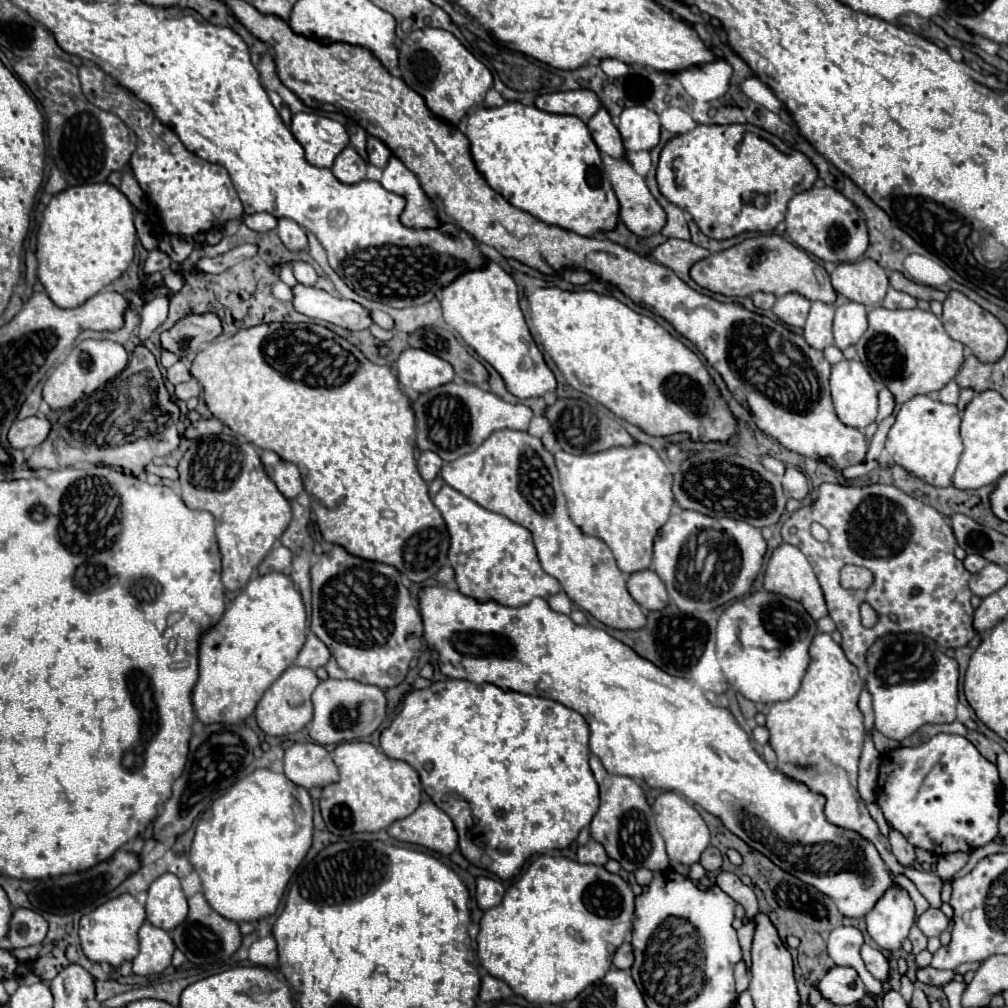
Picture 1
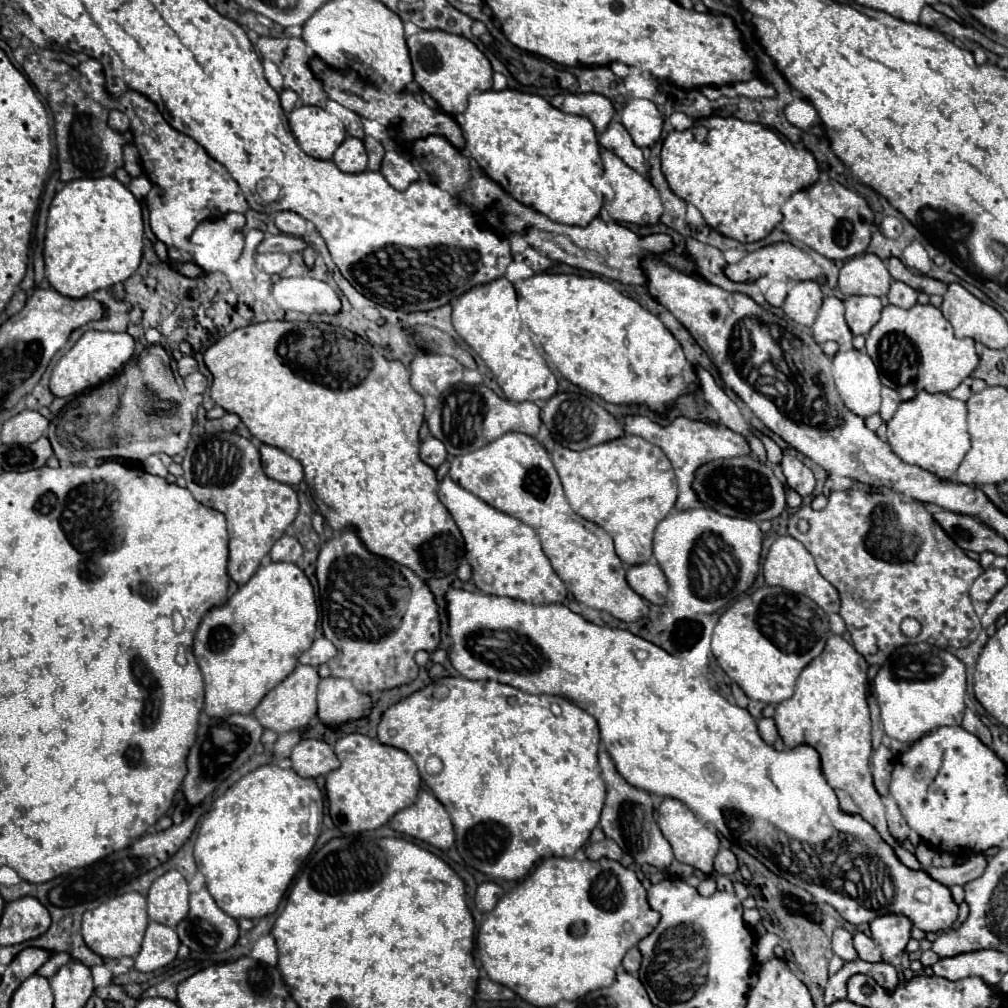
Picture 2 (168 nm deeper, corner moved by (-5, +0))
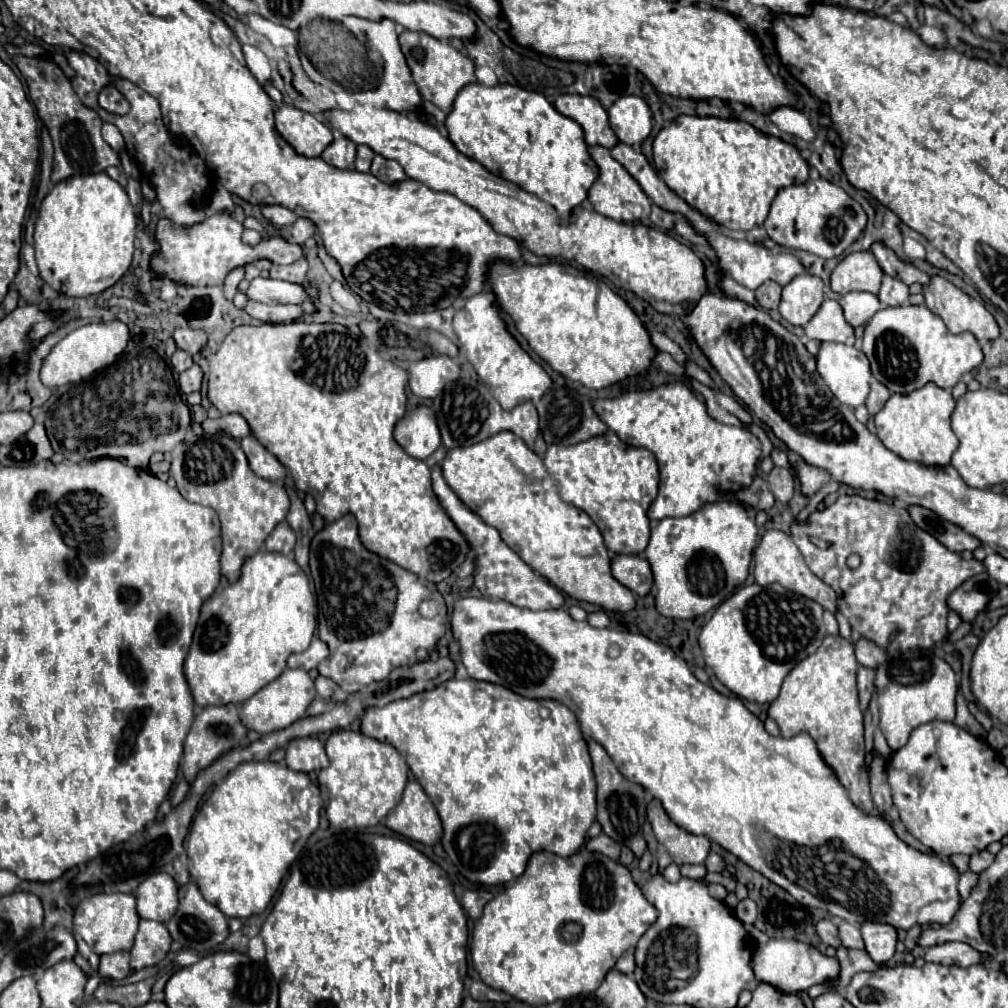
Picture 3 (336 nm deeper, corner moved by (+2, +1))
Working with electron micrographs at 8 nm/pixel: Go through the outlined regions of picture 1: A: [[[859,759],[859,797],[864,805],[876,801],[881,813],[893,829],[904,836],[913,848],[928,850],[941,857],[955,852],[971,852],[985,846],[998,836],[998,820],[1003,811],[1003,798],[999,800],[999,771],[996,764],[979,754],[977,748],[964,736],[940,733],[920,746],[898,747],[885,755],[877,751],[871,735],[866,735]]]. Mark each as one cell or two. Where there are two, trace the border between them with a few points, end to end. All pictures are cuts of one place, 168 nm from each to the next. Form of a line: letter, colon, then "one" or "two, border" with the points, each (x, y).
A: two, border (883, 755), (878, 767), (875, 799)

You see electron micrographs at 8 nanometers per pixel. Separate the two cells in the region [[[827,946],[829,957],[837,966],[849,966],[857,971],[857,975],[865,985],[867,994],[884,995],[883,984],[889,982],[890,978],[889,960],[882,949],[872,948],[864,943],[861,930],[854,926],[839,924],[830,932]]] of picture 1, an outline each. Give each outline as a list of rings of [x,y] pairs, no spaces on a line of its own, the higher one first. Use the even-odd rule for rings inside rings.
[[[839,924],[830,932],[827,946],[829,957],[837,966],[849,966],[857,971],[867,994],[884,995],[882,982],[870,974],[861,958],[860,952],[864,946],[861,930],[854,926]]]
[[[864,943],[860,953],[863,963],[870,974],[877,978],[877,981],[882,982],[882,984],[889,982],[889,960],[884,955],[883,950],[879,947],[872,948],[867,943]]]

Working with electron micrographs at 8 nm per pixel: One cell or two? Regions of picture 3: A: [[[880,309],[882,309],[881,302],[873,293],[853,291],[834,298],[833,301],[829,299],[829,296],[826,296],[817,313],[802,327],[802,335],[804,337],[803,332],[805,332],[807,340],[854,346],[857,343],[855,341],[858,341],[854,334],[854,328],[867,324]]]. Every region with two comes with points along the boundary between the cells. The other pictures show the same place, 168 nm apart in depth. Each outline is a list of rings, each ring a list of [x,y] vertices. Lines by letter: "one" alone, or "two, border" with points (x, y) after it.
A: two, border (837, 298), (843, 317), (854, 327)

